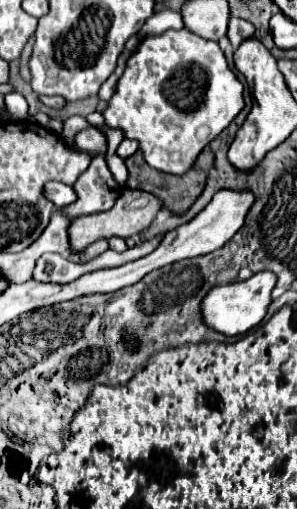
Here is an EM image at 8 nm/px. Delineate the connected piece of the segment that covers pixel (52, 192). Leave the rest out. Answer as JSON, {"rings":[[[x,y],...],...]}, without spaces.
{"rings":[[[46,182],[44,192],[42,192],[56,208],[68,206],[76,200],[76,194],[72,194],[72,186],[60,184],[60,182]]]}

